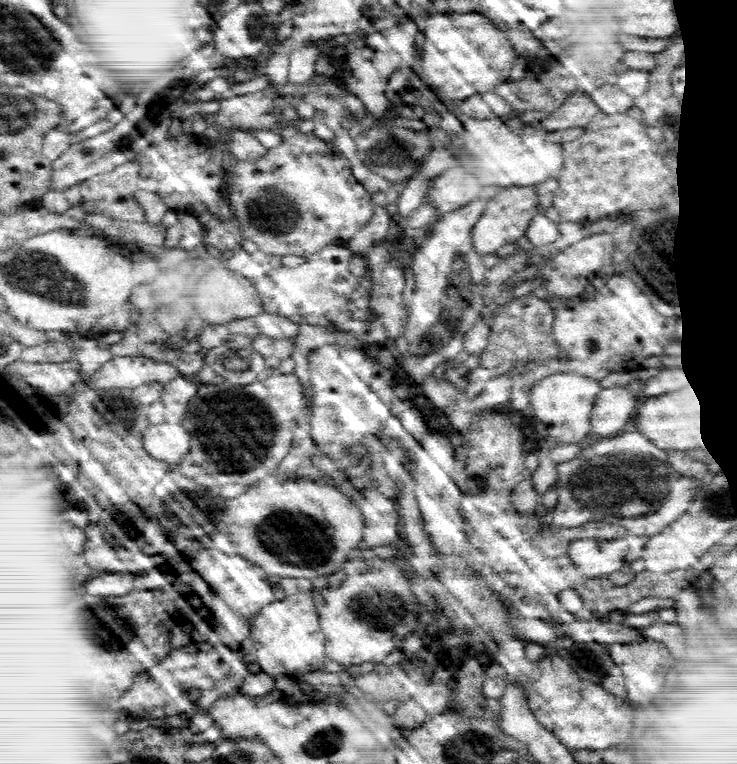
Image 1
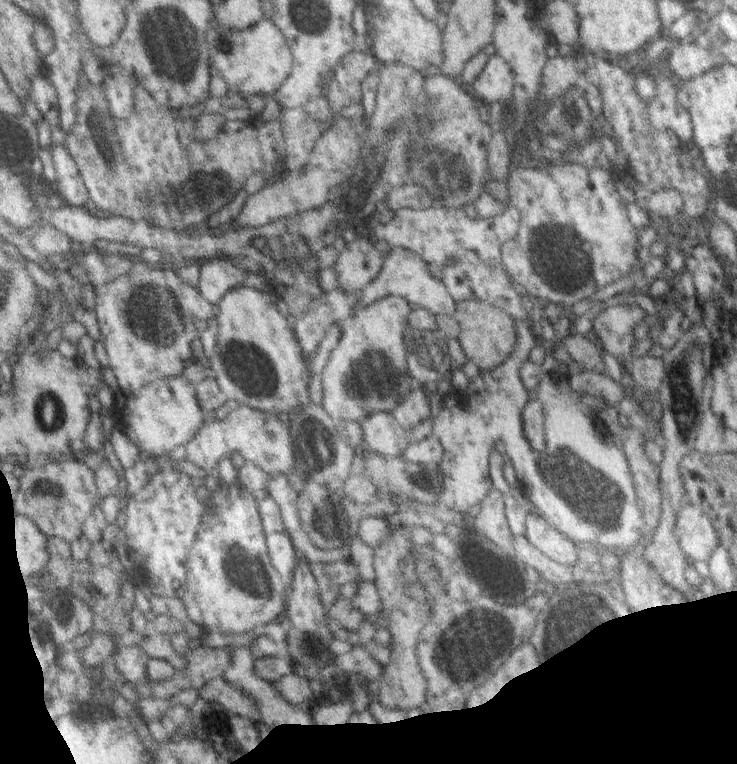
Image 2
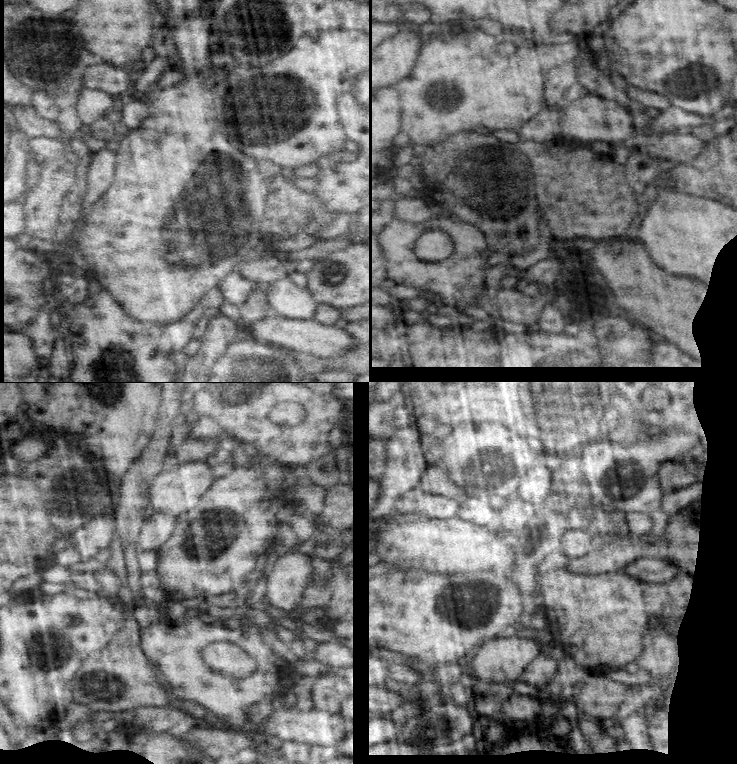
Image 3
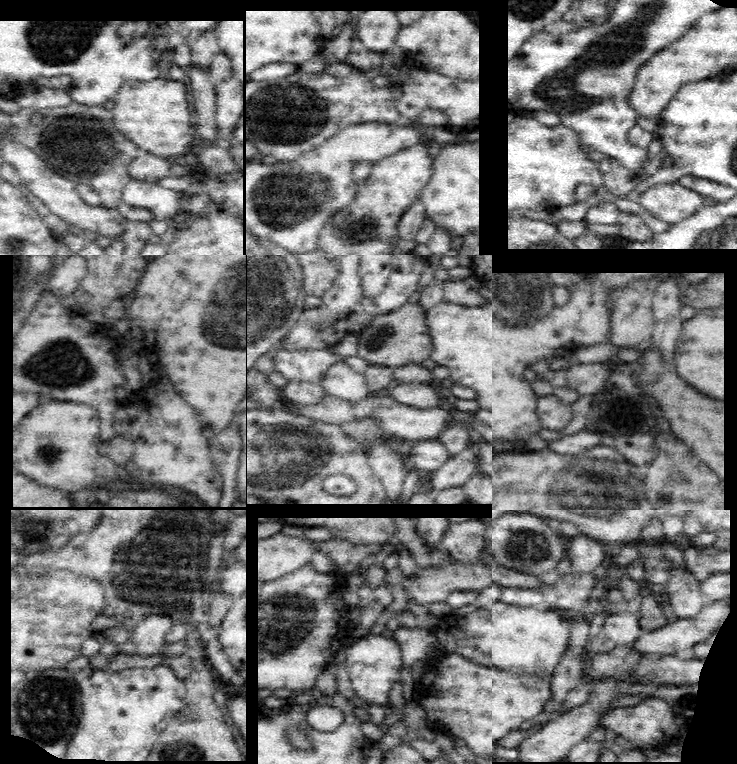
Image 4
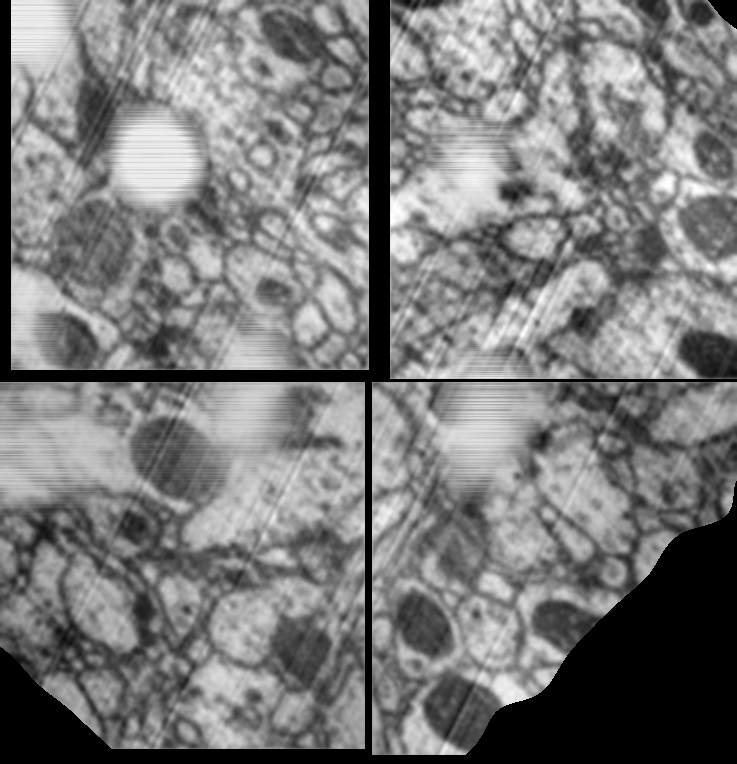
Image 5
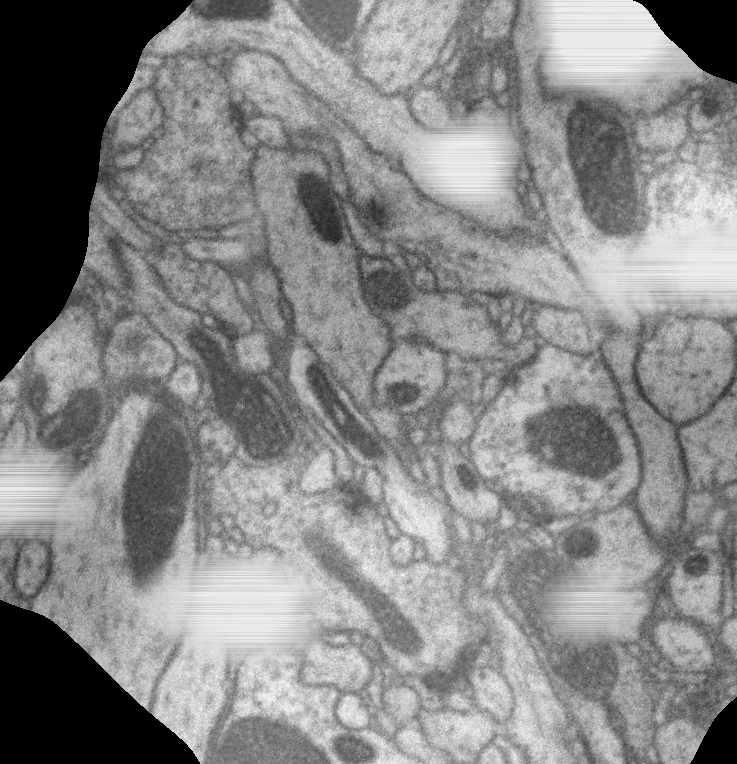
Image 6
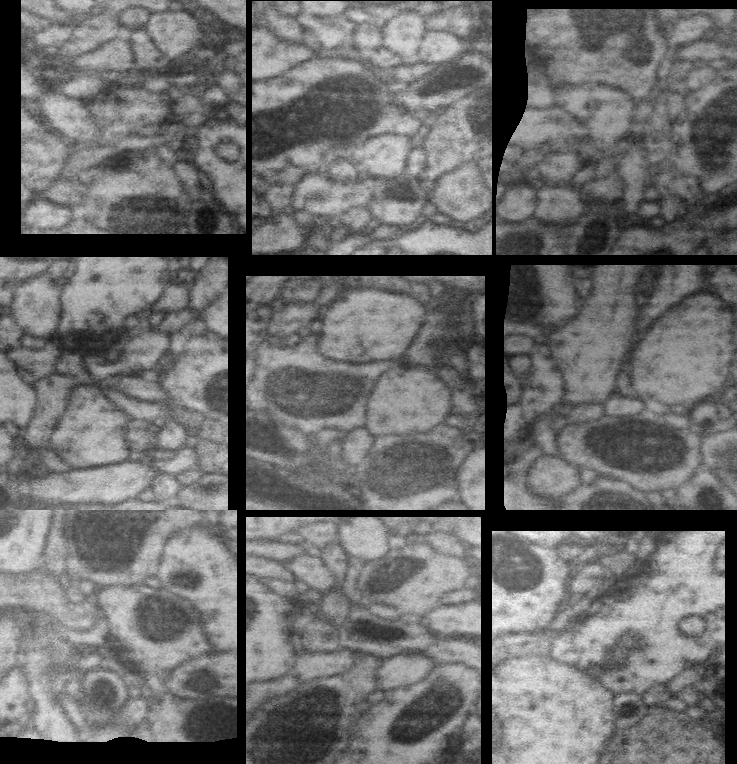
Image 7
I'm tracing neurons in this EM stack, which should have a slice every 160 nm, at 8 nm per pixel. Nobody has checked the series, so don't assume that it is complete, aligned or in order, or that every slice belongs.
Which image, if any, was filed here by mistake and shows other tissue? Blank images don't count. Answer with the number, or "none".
6

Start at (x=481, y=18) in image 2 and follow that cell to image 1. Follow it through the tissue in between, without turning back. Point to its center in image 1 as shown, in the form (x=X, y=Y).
(x=505, y=218)

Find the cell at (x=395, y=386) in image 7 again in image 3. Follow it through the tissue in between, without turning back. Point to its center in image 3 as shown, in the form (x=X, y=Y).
(x=594, y=119)

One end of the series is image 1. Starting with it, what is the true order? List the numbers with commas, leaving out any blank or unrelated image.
1, 2, 4, 3, 5, 7

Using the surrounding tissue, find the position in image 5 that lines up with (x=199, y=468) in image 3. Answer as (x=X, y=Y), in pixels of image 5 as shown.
(x=488, y=243)

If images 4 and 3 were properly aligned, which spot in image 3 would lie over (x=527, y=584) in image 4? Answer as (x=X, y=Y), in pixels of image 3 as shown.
(x=486, y=502)

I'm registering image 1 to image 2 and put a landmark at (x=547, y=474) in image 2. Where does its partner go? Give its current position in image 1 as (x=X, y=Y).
(x=78, y=307)

